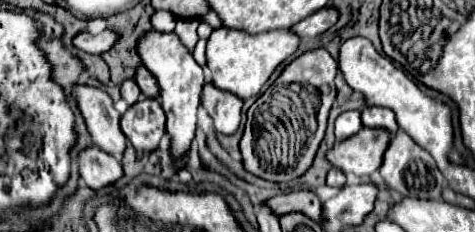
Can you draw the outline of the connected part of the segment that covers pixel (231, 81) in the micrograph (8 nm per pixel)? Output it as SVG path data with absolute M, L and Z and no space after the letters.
M221 27L215 29L207 41L207 65L213 73L213 83L219 89L227 89L241 99L249 99L261 91L273 71L291 57L301 43L301 37L291 29L263 31L263 33L247 33L239 29Z

